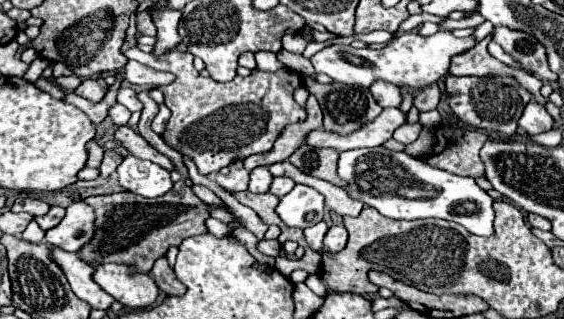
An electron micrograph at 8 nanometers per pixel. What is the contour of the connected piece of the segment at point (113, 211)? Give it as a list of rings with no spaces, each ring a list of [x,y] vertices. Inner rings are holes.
[[[147,89],[141,91],[137,97],[143,103],[137,131],[149,141],[151,147],[171,157],[175,171],[181,175],[181,179],[173,185],[171,191],[167,191],[157,199],[141,199],[139,195],[133,195],[129,191],[83,199],[87,205],[95,209],[95,233],[91,241],[77,251],[77,255],[81,255],[81,259],[91,267],[99,267],[105,263],[121,263],[121,265],[133,267],[137,273],[149,273],[155,259],[163,257],[169,247],[177,247],[187,237],[207,233],[205,221],[211,217],[209,213],[211,207],[203,203],[199,197],[195,197],[191,187],[187,187],[185,183],[187,167],[183,163],[183,155],[173,151],[169,145],[165,145],[165,141],[157,133],[153,133],[151,121],[153,121],[153,115],[157,113],[157,103],[147,95]]]

